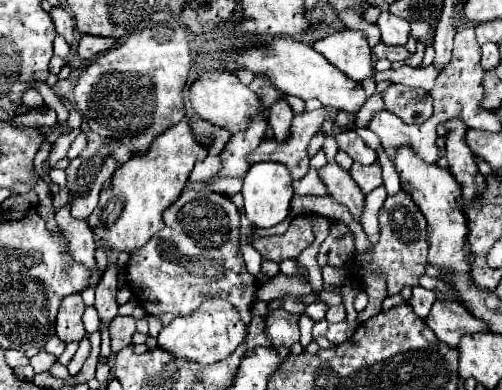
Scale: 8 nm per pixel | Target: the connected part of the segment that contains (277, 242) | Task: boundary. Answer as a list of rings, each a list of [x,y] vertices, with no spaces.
[[[300,214],[292,220],[290,228],[280,236],[268,238],[252,238],[252,246],[262,254],[262,258],[272,262],[282,262],[288,258],[296,258],[306,246],[314,242],[312,232],[312,214]]]

